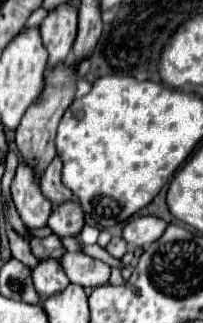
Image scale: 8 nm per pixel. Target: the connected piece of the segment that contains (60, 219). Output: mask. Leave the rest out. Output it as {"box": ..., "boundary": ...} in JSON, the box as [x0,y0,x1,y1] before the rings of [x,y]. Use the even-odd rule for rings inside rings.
{"box":[47,201,85,237],"boundary":[[[75,201],[59,205],[53,209],[47,225],[59,237],[77,237],[85,225],[83,211]]]}

